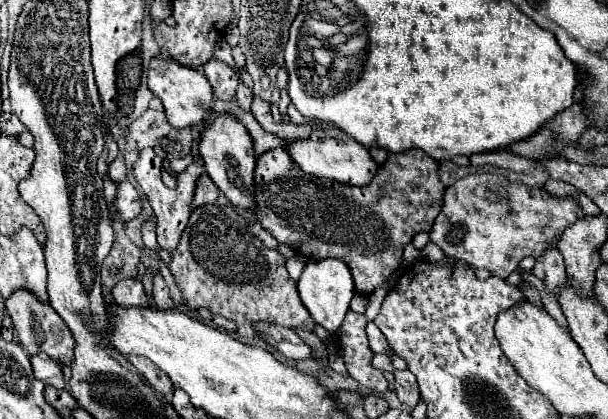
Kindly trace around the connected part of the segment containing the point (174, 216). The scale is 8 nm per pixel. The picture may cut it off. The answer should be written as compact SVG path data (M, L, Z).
M142 149L140 151L140 157L134 161L132 165L132 177L136 179L136 183L140 185L140 191L146 195L146 199L150 201L154 213L156 213L156 221L158 221L158 245L160 249L166 249L170 255L174 253L174 249L178 247L180 243L180 235L186 227L186 221L190 217L190 205L192 205L192 197L194 197L194 187L196 187L196 179L204 173L204 165L202 161L198 163L190 163L186 167L186 171L182 171L180 175L176 175L176 187L174 189L168 189L164 183L162 183L162 177L160 177L160 167L162 167L162 161L160 157L150 149Z

